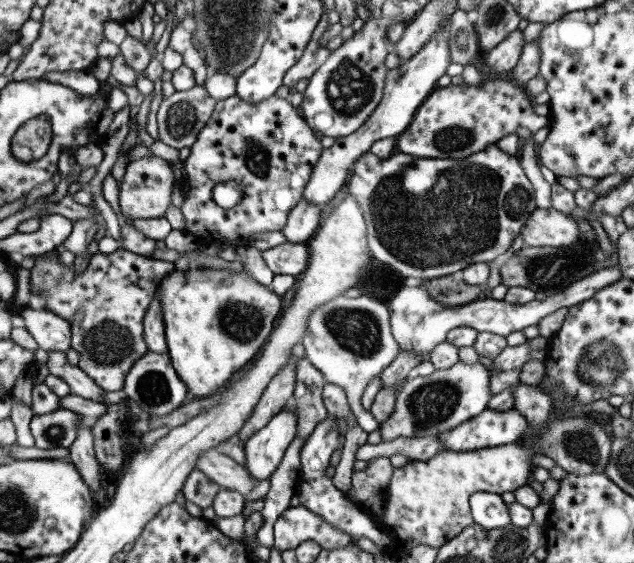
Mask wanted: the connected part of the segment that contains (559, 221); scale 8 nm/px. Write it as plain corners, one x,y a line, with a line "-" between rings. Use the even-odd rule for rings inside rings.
534,208
519,234
525,247
571,248
580,239
575,221
551,208

